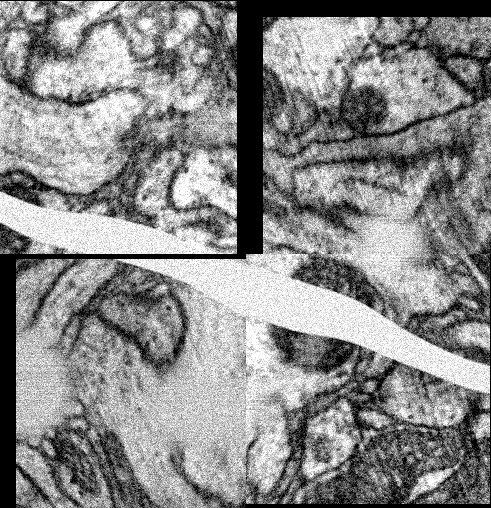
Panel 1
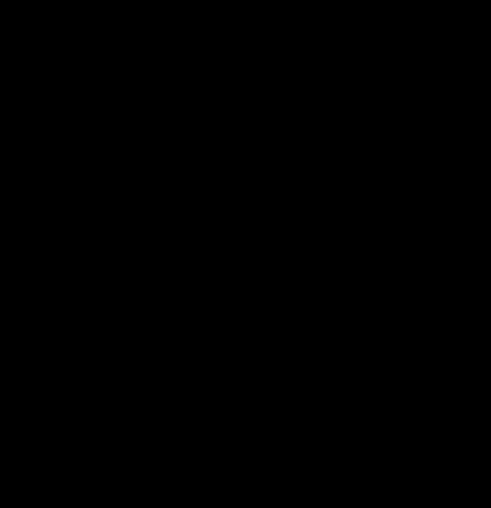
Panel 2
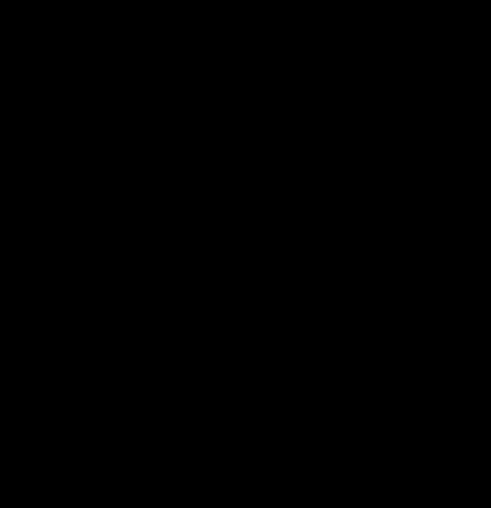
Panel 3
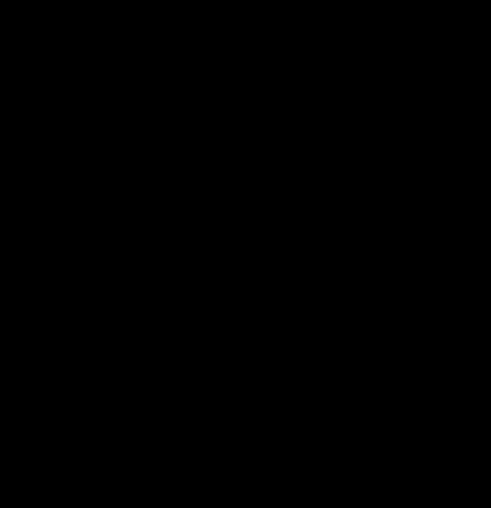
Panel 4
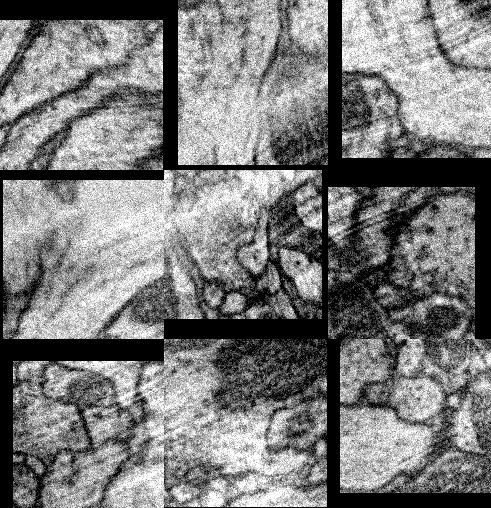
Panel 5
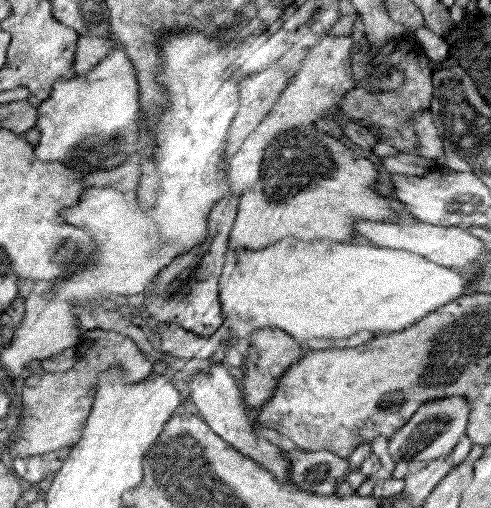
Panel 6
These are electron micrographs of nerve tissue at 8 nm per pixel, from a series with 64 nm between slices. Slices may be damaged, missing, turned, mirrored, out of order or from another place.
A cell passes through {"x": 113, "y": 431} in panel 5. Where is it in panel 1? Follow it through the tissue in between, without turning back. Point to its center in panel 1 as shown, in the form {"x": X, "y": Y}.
{"x": 470, "y": 72}

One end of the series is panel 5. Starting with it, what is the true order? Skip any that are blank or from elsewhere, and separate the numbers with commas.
5, 6, 1

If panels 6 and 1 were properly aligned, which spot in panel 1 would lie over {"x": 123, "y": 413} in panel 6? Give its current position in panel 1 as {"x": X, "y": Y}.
{"x": 68, "y": 142}

